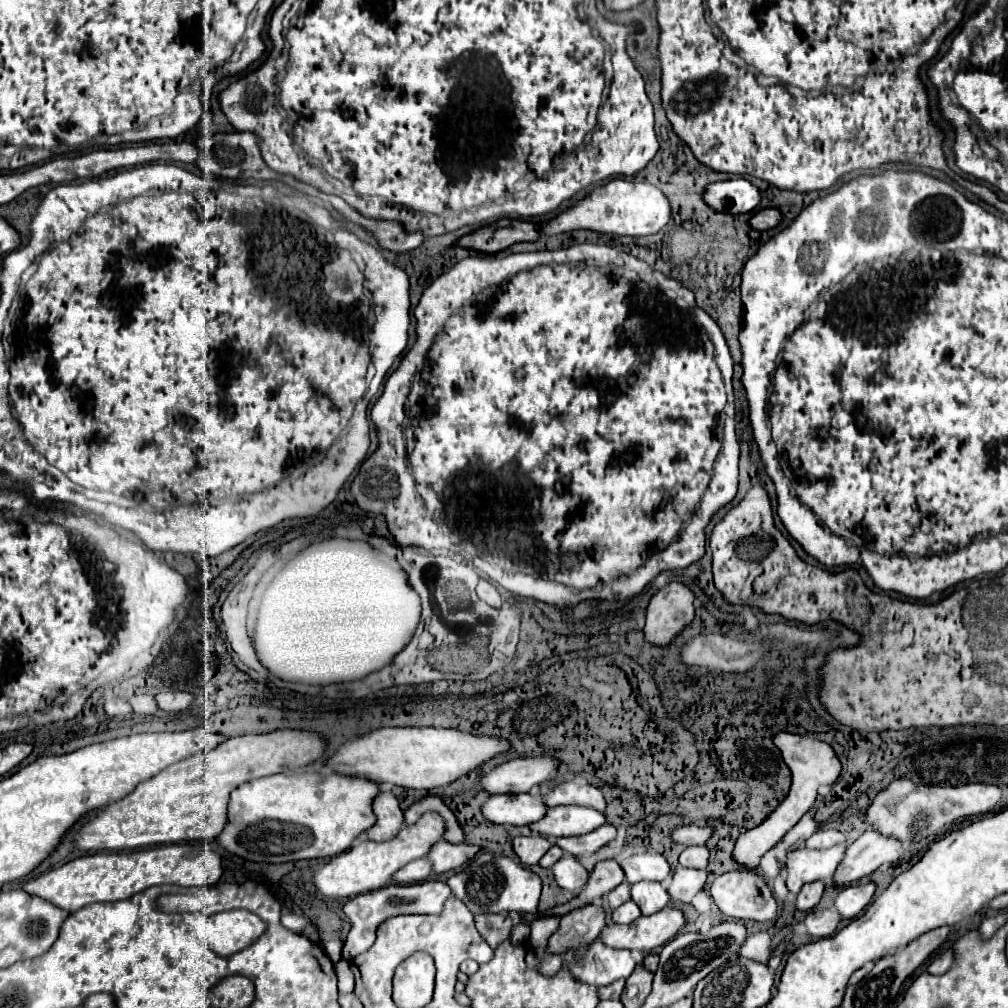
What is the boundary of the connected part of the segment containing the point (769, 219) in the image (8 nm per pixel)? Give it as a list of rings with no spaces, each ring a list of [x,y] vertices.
[[[762,209],[762,211],[758,211],[756,215],[752,215],[748,223],[752,225],[752,229],[766,231],[766,229],[776,227],[776,225],[780,223],[780,219],[782,219],[780,211],[776,211],[776,209]]]

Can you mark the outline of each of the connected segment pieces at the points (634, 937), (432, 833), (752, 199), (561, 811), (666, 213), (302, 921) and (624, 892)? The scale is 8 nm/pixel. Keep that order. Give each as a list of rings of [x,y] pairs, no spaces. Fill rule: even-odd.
[[[664,907],[654,915],[638,917],[630,925],[608,925],[602,929],[602,941],[616,949],[648,953],[654,947],[668,943],[684,923],[686,917],[680,909]]]
[[[424,813],[420,821],[416,821],[414,825],[404,825],[400,833],[390,841],[384,841],[384,843],[364,841],[340,853],[338,857],[330,859],[322,869],[316,871],[314,885],[324,897],[332,897],[332,899],[346,899],[360,893],[376,891],[388,885],[388,881],[392,881],[392,873],[402,869],[408,861],[426,857],[428,849],[434,843],[442,841],[442,837],[444,837],[444,819],[438,813]]]
[[[746,179],[716,181],[704,189],[704,203],[722,213],[750,213],[760,203],[758,189]]]
[[[554,807],[548,809],[544,819],[532,823],[530,829],[544,837],[556,839],[584,835],[590,833],[592,829],[598,829],[604,823],[606,823],[604,815],[588,807]]]
[[[610,181],[594,189],[588,197],[580,199],[560,215],[550,221],[538,225],[542,235],[558,235],[576,229],[590,229],[598,233],[614,233],[614,235],[652,235],[658,233],[670,219],[670,205],[664,193],[648,183],[634,183],[634,181]]]
[[[288,913],[282,914],[280,923],[294,933],[304,933],[304,927],[306,927],[308,920],[301,915]]]
[[[628,881],[620,883],[620,887],[612,889],[612,891],[606,895],[606,903],[608,903],[608,907],[610,907],[610,909],[620,907],[620,905],[622,905],[622,903],[626,903],[628,899],[630,899],[630,883],[628,883]]]

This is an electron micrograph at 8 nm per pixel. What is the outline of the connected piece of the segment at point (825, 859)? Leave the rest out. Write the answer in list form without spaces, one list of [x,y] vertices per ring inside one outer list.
[[[846,845],[832,849],[796,849],[786,855],[786,887],[790,893],[798,893],[804,883],[818,879],[832,879],[836,865],[840,863]]]

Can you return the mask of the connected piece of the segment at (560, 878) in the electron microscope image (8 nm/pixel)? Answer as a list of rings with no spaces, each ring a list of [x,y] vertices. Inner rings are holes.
[[[572,855],[562,857],[552,867],[552,871],[554,871],[554,877],[556,877],[558,885],[564,887],[564,889],[568,889],[568,891],[574,891],[574,893],[582,891],[584,885],[586,885],[586,881],[588,881],[588,871]]]

